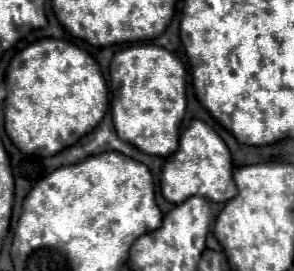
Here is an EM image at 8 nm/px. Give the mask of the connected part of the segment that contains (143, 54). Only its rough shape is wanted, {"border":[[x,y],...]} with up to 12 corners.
{"border":[[135,44],[109,66],[117,136],[173,154],[187,70],[161,46]]}

